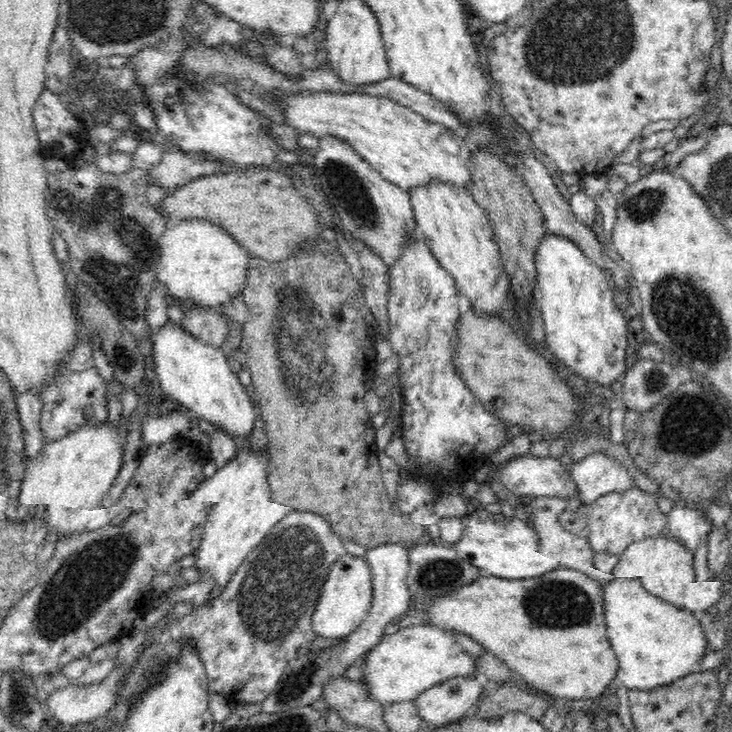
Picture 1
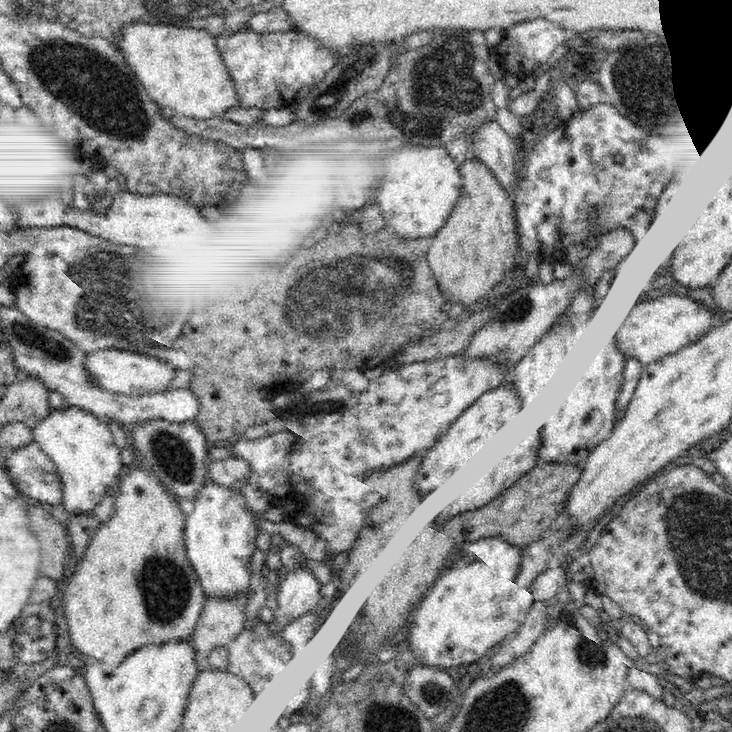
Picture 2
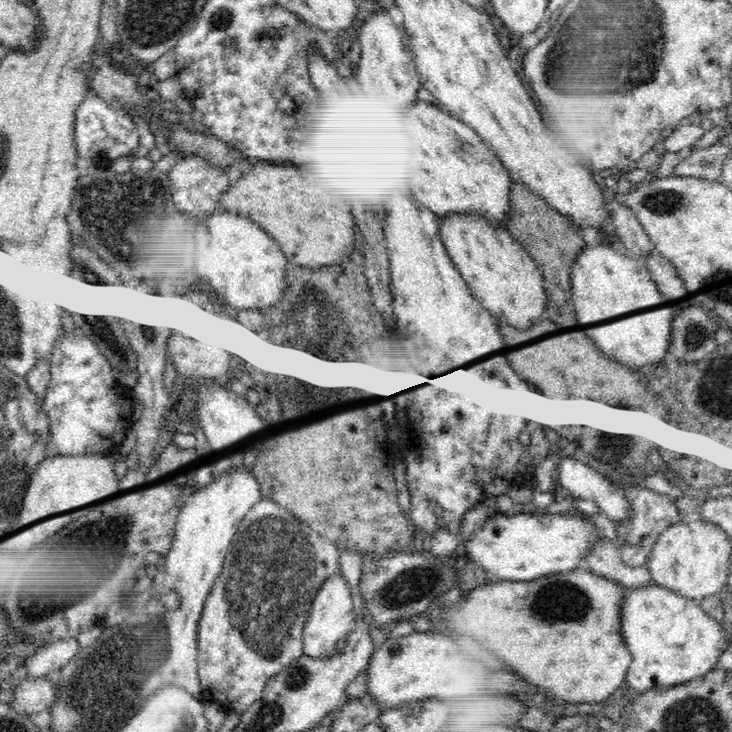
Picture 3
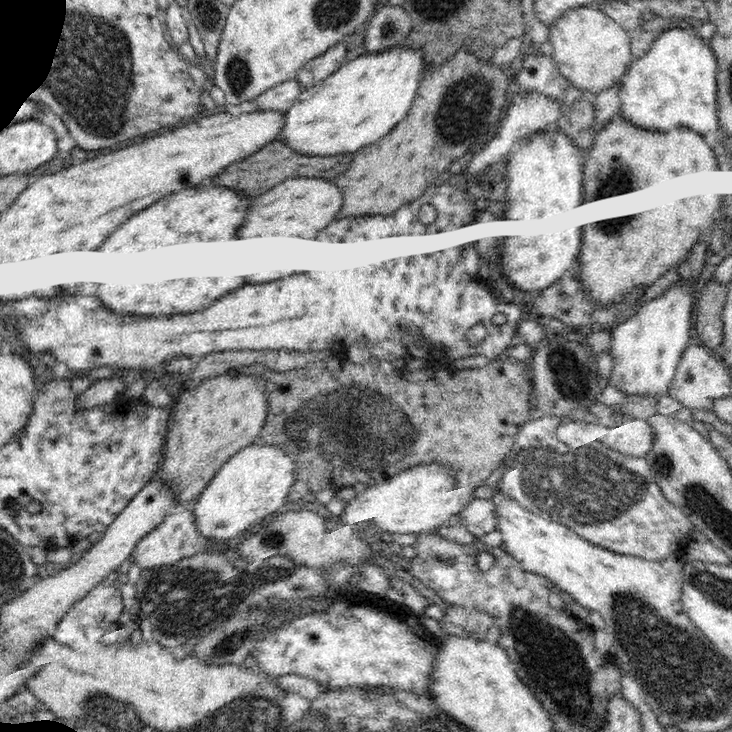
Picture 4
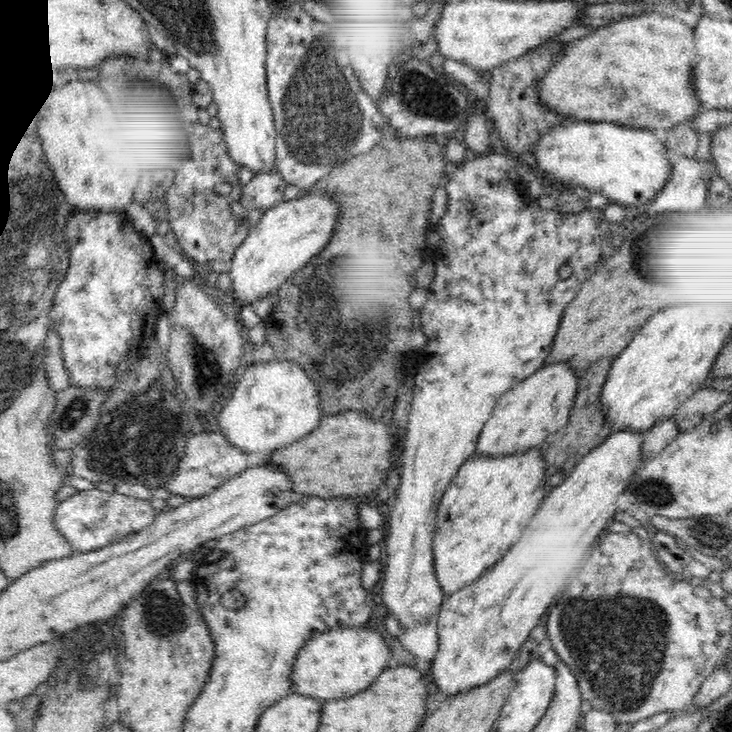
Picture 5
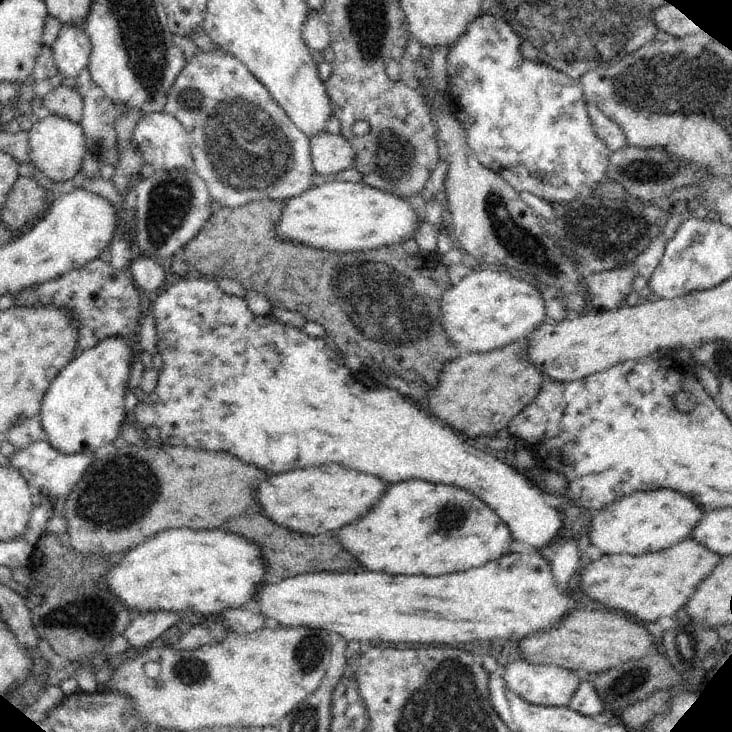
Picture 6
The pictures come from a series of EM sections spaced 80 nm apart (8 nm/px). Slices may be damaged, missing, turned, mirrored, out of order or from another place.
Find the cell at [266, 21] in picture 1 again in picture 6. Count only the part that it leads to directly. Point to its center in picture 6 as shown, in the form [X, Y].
[646, 521]

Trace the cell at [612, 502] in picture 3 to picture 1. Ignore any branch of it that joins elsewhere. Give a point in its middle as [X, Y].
[525, 476]

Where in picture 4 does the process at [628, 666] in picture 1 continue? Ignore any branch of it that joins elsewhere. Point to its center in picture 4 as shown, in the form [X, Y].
[677, 82]

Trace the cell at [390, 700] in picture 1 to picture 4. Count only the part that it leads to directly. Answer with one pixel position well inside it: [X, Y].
[649, 344]

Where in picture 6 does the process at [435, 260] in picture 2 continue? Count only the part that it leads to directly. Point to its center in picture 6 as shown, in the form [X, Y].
[478, 394]

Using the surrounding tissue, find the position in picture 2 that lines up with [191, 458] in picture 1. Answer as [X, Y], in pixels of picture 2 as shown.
[226, 192]

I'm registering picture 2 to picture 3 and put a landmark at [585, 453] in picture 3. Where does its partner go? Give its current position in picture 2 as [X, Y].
[321, 602]

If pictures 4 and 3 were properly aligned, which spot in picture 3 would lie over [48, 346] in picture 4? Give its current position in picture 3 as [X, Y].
[377, 53]

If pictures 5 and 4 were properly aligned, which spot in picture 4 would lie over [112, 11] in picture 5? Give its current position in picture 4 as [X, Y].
[634, 722]

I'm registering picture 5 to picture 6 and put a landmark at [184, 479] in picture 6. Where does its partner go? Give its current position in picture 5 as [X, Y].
[621, 291]

